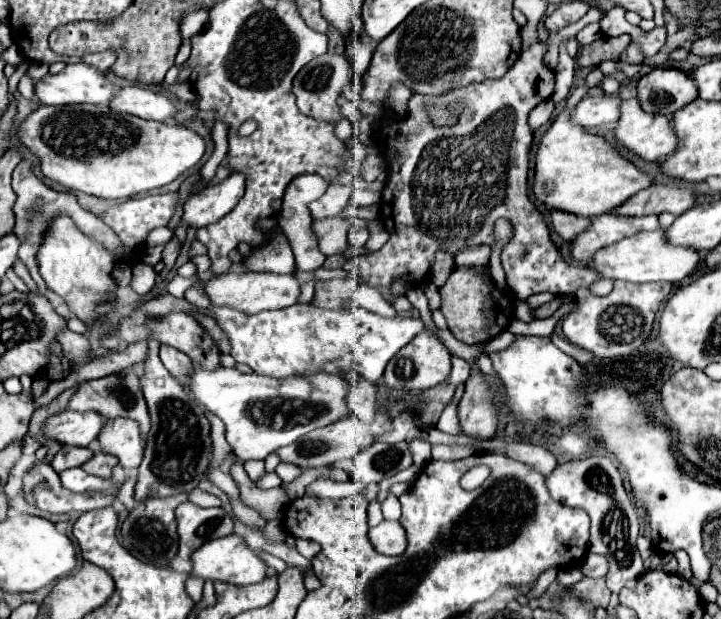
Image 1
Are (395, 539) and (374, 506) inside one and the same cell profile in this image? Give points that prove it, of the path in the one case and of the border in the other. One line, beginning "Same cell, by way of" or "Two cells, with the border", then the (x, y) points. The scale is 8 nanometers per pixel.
Two cells, with the border (370, 526), (377, 526), (379, 525), (379, 523), (381, 523), (381, 521), (384, 520)

